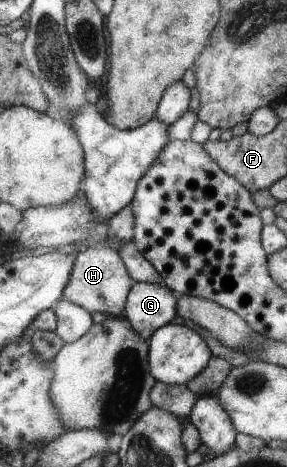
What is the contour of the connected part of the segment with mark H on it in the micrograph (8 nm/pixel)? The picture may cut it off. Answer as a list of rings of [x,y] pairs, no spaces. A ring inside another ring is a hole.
[[[107,245],[87,247],[84,252],[78,253],[72,266],[71,276],[60,294],[61,300],[79,305],[90,314],[108,314],[109,317],[118,317],[124,310],[128,290],[135,284],[123,259],[115,249]]]

